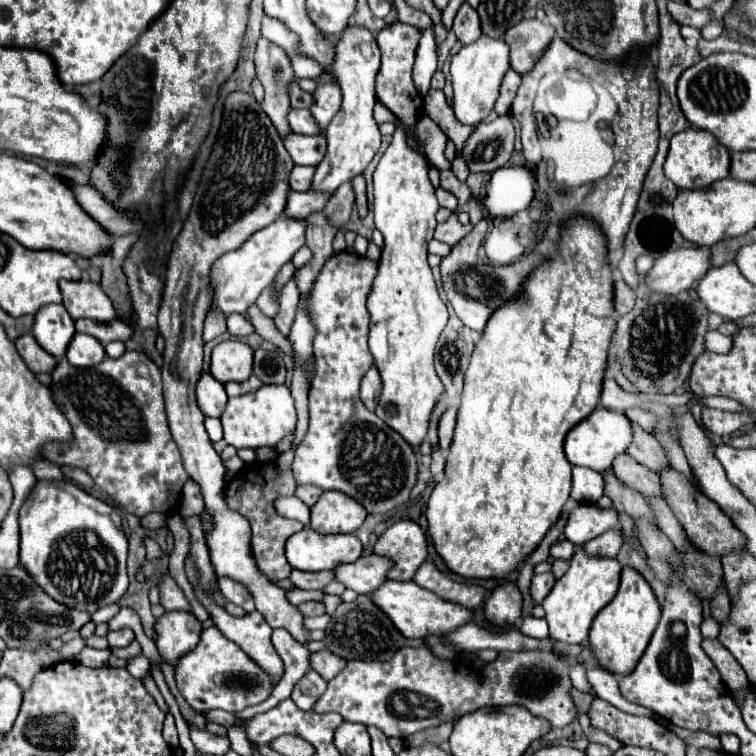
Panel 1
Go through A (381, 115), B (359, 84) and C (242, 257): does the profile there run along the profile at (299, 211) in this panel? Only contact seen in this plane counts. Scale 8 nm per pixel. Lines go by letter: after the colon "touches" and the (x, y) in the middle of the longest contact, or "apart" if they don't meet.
A: apart
B: touches (319, 192)
C: touches (292, 218)

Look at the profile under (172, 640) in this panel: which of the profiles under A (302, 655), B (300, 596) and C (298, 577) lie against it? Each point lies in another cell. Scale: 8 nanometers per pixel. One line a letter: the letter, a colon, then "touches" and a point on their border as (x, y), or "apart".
A: apart
B: apart
C: apart

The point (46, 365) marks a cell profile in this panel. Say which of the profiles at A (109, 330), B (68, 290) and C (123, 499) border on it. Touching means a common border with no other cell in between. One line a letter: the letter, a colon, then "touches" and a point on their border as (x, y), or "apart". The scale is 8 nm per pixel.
A: apart
B: apart
C: touches (55, 366)

